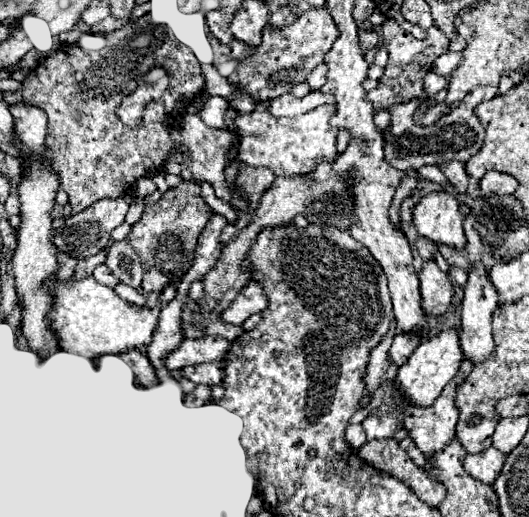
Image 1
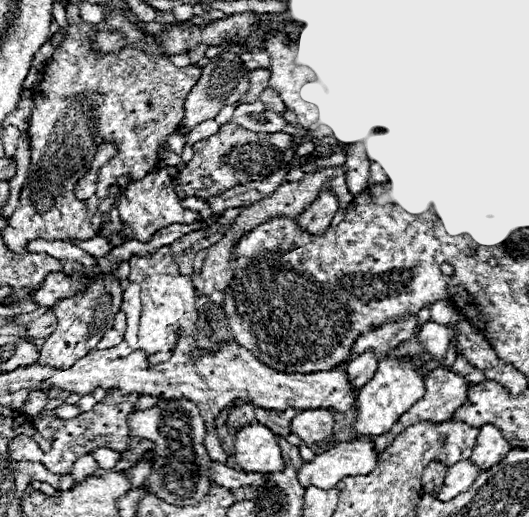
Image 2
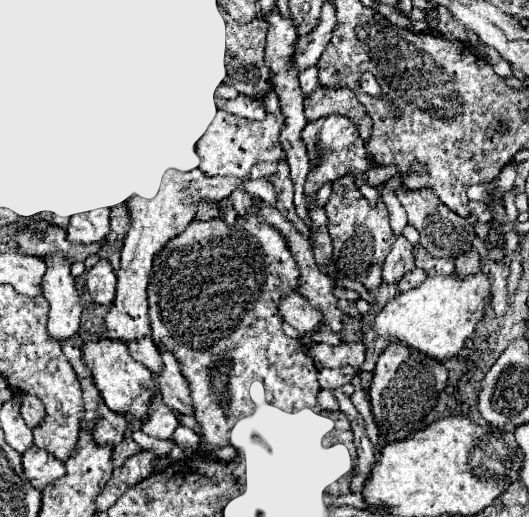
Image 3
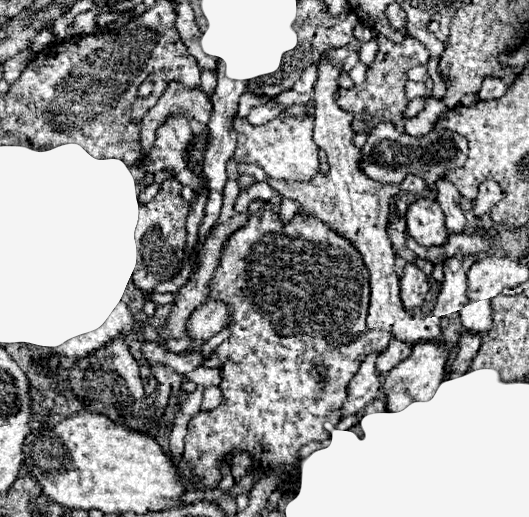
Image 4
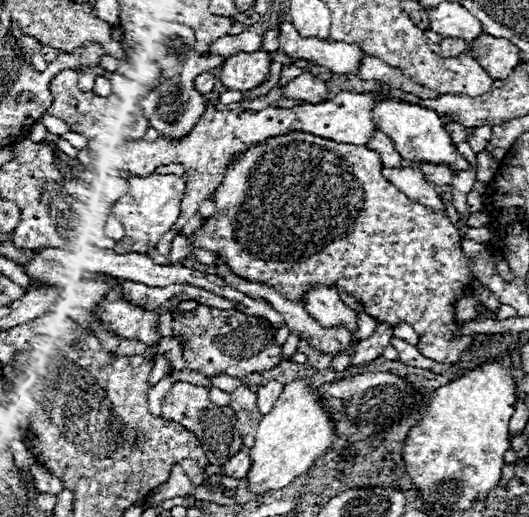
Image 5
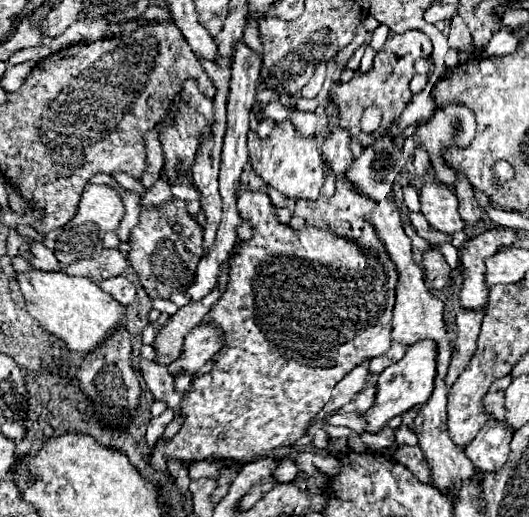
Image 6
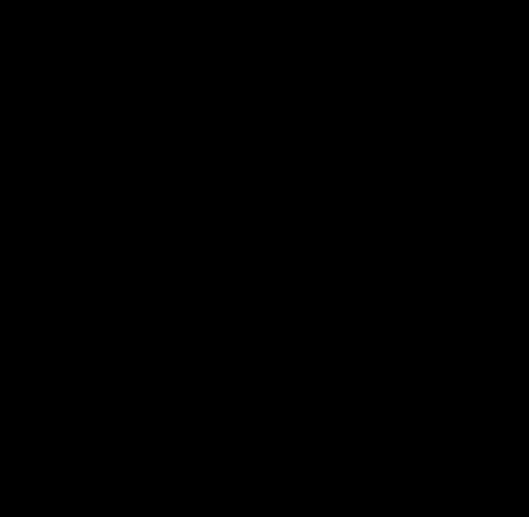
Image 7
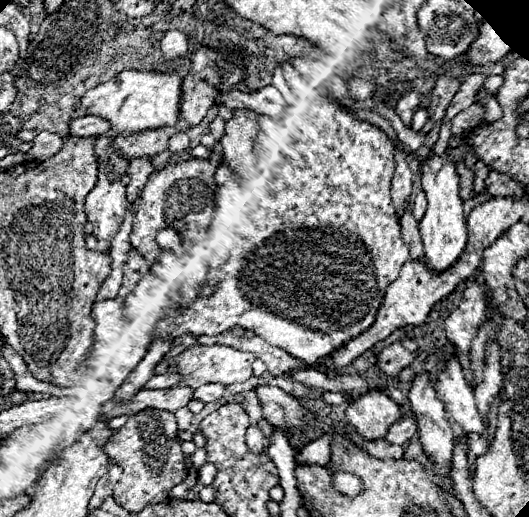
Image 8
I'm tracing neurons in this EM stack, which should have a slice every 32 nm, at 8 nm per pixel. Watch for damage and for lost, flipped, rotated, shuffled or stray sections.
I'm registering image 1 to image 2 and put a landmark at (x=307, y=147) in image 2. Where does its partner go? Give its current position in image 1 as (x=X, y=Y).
(x=162, y=303)

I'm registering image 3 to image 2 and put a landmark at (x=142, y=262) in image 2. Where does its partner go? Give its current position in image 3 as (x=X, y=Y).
(x=278, y=128)

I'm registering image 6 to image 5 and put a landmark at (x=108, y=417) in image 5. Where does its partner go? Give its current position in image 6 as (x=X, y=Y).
(x=84, y=133)

